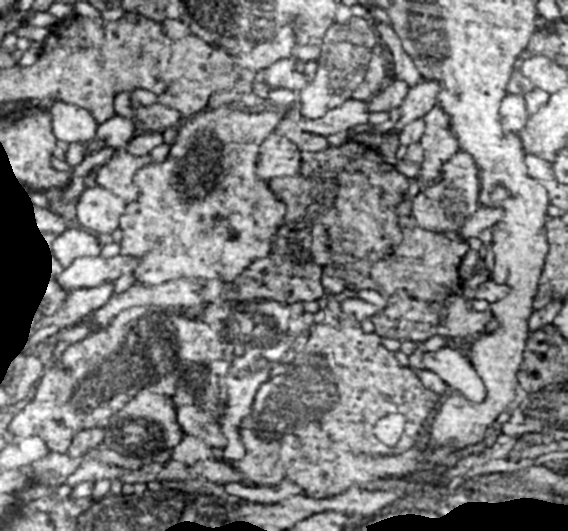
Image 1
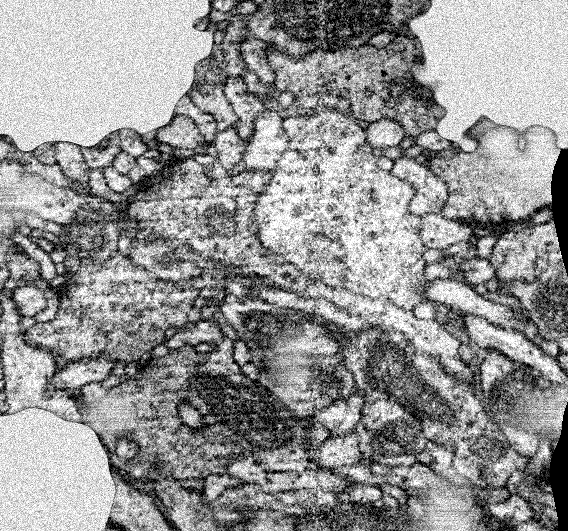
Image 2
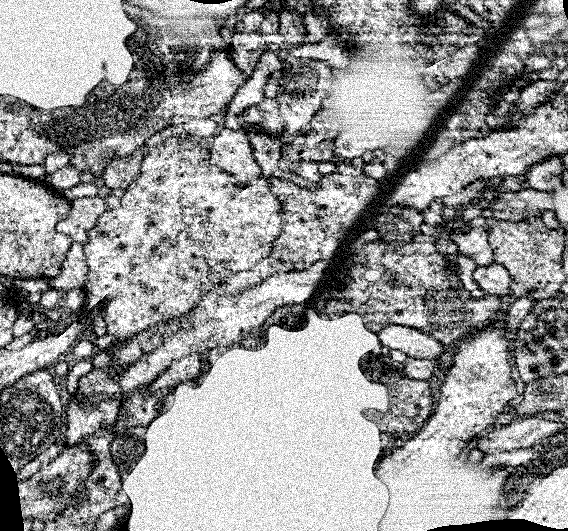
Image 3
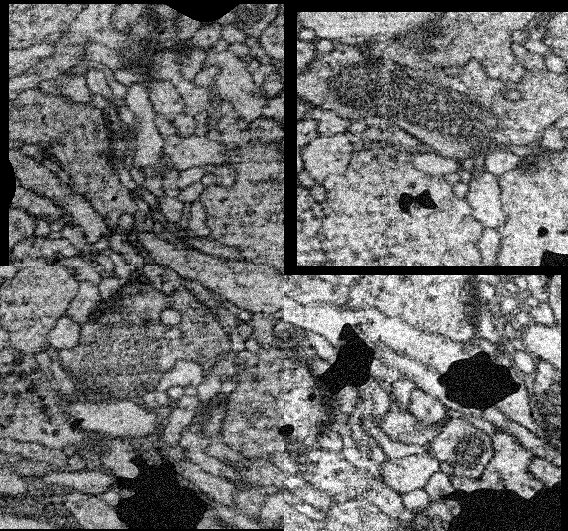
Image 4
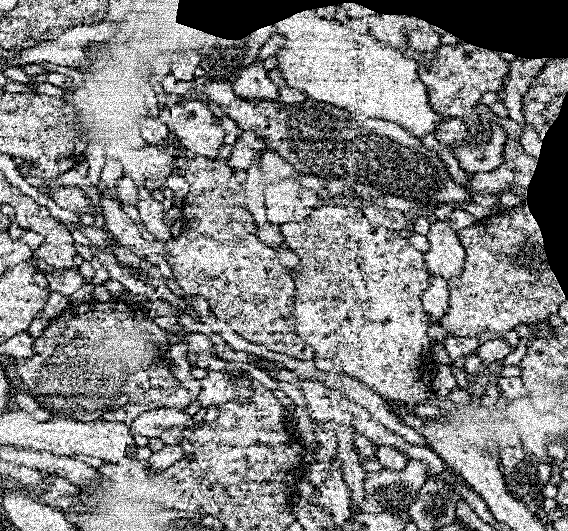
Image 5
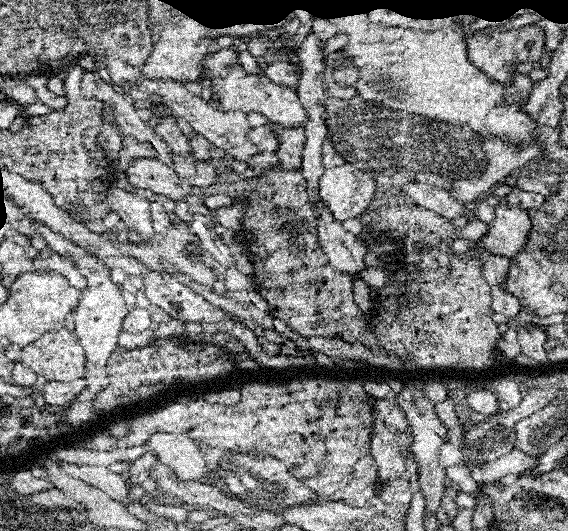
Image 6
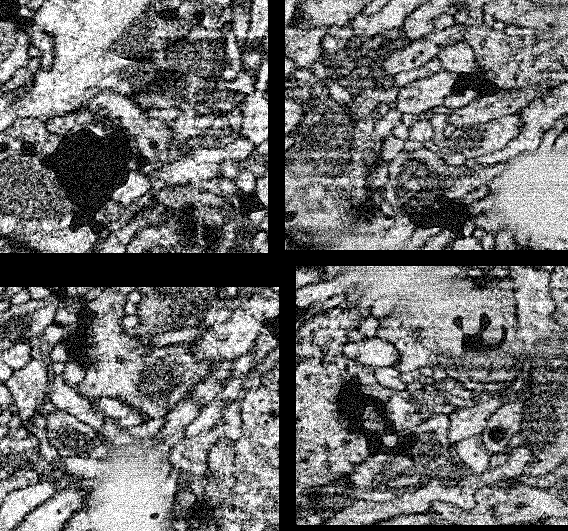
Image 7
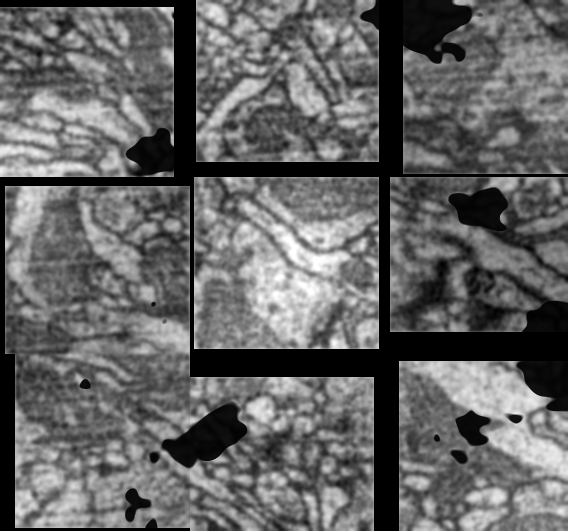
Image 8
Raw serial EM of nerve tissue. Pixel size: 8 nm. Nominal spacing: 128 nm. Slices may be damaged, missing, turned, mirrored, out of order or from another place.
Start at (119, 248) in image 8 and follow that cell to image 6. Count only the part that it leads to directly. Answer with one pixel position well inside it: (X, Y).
(185, 460)

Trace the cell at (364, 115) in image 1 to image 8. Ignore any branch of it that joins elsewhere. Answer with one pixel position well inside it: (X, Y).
(60, 92)

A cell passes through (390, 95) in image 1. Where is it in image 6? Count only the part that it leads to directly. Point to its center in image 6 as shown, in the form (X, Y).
(186, 168)

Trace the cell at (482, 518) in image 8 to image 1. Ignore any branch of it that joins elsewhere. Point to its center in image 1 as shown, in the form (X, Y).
(115, 176)

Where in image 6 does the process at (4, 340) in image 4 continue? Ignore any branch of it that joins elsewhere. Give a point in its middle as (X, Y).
(21, 376)

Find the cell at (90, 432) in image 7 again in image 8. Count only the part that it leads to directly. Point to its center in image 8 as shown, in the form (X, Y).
(540, 186)

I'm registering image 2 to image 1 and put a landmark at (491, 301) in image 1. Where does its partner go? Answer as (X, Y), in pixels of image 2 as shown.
(36, 310)

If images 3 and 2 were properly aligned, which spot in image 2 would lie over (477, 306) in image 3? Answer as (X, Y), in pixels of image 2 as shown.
(36, 329)

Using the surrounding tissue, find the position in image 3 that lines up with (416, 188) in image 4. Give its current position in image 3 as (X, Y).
(149, 188)

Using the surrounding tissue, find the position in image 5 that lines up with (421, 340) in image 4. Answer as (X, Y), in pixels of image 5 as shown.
(387, 401)

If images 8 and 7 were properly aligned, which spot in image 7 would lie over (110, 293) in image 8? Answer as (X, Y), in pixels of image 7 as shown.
(497, 443)

